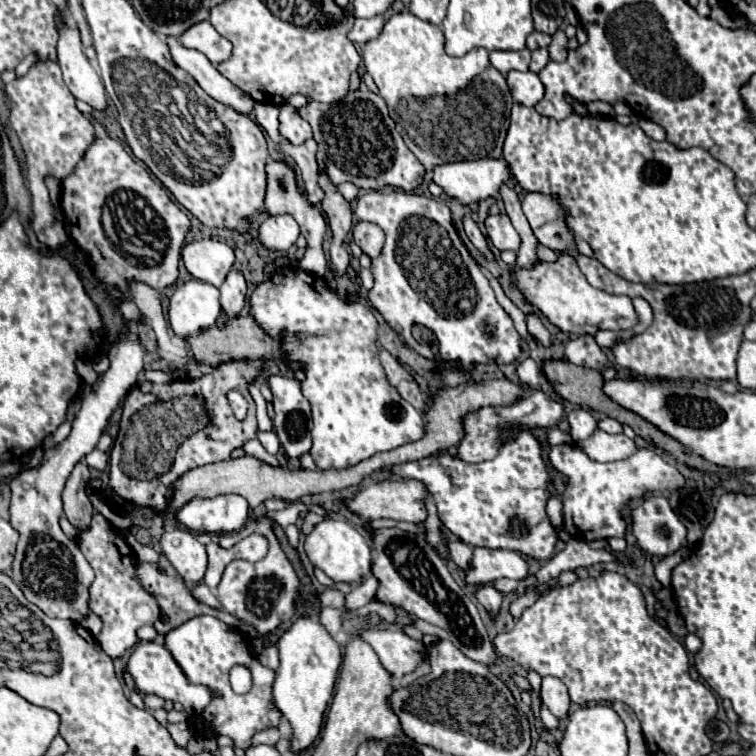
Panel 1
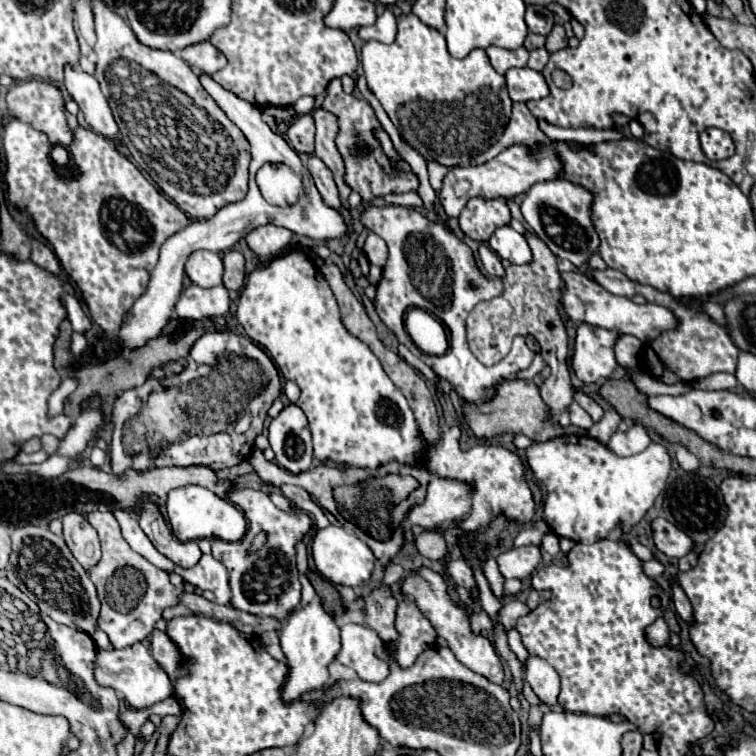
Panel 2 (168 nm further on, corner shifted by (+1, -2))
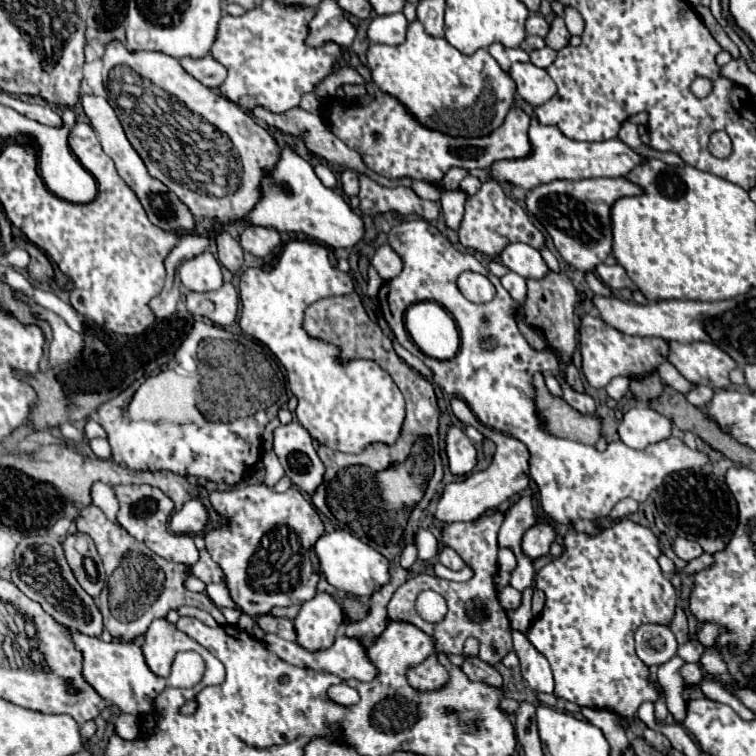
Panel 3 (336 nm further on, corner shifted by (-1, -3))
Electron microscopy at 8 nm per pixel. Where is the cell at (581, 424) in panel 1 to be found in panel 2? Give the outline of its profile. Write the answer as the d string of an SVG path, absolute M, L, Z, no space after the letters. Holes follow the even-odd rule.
M572 402L570 408L568 408L568 412L570 412L570 422L572 422L576 428L580 428L580 430L584 430L584 432L588 432L588 430L592 428L592 424L594 424L592 418L586 414L584 408L580 408L578 402Z

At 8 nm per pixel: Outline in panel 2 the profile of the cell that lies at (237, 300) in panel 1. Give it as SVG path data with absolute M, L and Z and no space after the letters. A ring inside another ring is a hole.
M226 252L224 256L224 286L232 292L240 292L244 286L244 256L240 252Z

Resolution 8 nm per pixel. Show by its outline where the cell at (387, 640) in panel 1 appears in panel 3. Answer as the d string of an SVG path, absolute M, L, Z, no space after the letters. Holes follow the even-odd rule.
M266 635L264 637L264 643L270 651L274 651L280 659L284 659L286 663L290 665L296 665L296 667L308 667L308 669L316 669L316 671L326 671L326 673L334 673L338 675L340 679L348 681L348 679L358 679L358 681L372 681L376 677L376 667L370 663L370 659L366 657L366 649L360 645L358 639L350 639L346 635L338 635L334 645L330 649L320 649L320 651L308 651L308 649L302 649L298 643L292 643L292 641L286 641L278 635Z

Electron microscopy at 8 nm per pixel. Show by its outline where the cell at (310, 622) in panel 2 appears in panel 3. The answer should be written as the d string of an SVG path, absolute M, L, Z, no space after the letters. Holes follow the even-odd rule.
M316 593L310 601L302 603L294 627L298 643L308 651L328 649L344 621L344 611L340 603L328 593Z

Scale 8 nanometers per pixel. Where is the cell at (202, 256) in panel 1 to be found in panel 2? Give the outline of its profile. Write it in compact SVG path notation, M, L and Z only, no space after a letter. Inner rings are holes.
M196 250L186 262L186 274L188 278L202 288L212 288L222 284L222 274L224 274L224 264L222 258L216 252L208 250Z

